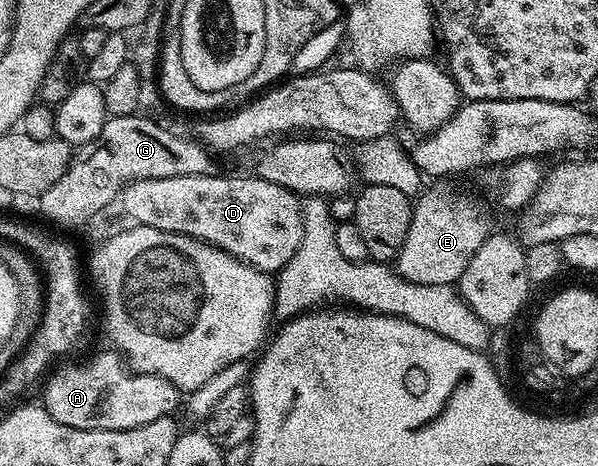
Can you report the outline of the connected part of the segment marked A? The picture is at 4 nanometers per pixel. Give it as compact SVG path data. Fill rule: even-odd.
M109 353L98 354L79 366L59 365L55 374L45 379L40 402L56 424L81 430L127 430L175 413L173 410L180 406L180 391L171 382L155 374L139 374L130 369L121 354Z

